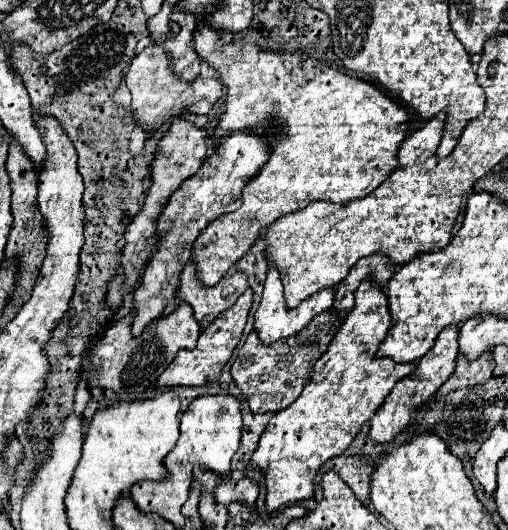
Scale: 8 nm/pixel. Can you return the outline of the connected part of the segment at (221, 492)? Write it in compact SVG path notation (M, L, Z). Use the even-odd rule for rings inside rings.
M242 478L240 482L234 480L224 480L216 486L214 498L218 500L218 504L222 506L230 506L232 502L242 502L248 506L256 506L256 498L258 498L258 486L254 482L250 482L248 478Z

